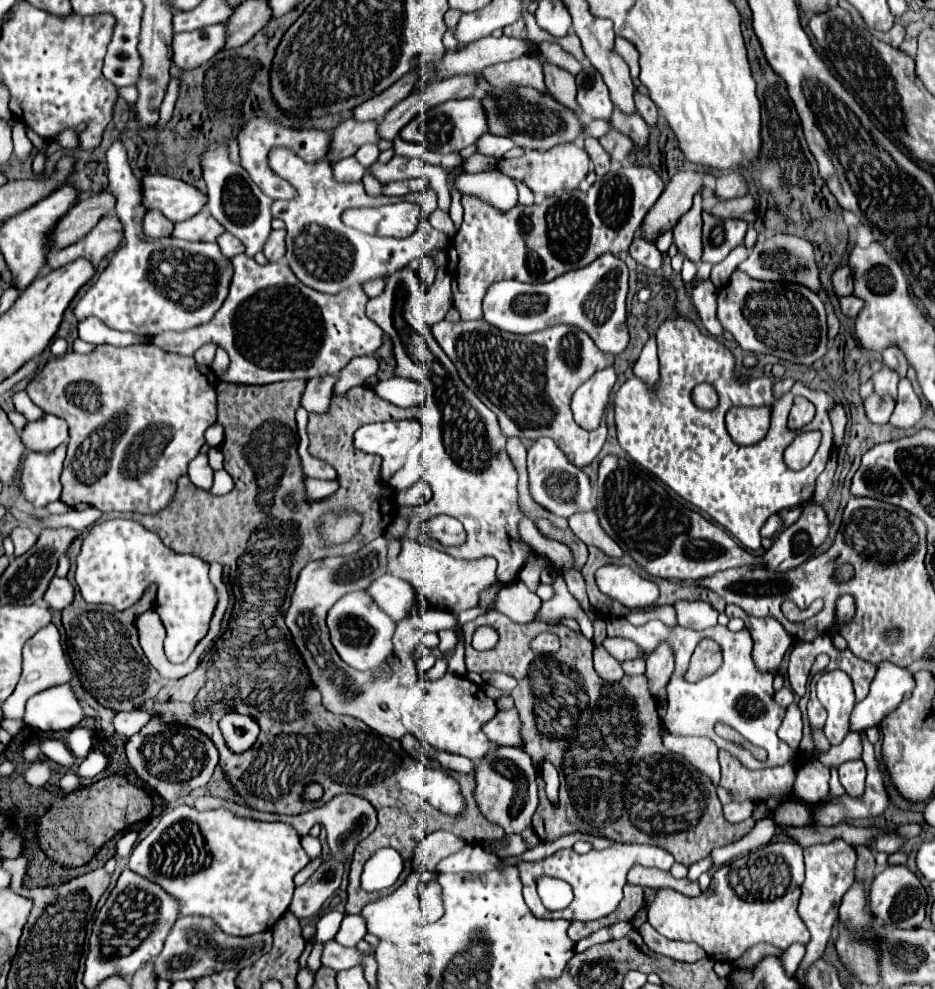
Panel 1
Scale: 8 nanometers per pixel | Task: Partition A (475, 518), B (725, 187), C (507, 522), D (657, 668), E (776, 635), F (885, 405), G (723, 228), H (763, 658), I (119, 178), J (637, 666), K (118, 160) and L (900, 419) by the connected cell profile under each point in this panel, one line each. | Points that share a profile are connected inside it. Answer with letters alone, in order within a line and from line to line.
A C
B
D
E H
F
G
I K
J
L

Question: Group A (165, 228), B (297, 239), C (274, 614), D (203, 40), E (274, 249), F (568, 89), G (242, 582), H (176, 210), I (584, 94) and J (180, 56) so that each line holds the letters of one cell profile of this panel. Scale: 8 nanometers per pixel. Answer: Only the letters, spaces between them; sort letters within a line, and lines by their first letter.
A
B
C G
D J
E
F
H
I

